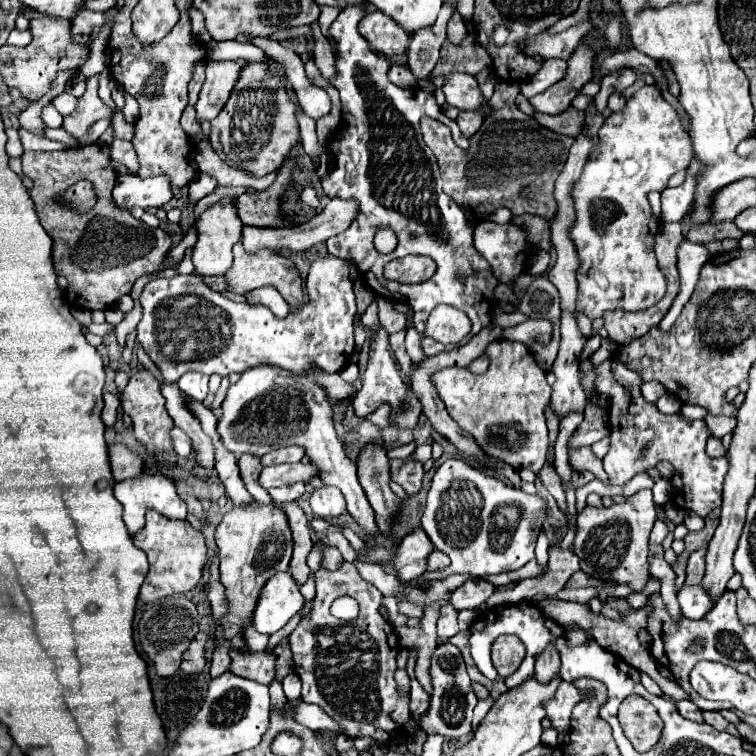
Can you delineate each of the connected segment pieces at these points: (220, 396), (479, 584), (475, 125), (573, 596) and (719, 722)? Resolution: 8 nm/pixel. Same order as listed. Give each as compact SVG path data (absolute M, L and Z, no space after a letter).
M222 378L222 384L220 384L220 388L216 390L216 394L214 394L214 400L212 400L212 404L210 404L210 410L212 410L212 412L216 412L216 410L220 408L222 400L224 400L224 396L226 396L226 390L228 390L228 386L230 386L228 378Z
M466 580L460 588L456 588L450 594L450 604L460 612L460 610L476 610L480 604L484 604L496 588L484 580Z
M472 110L472 112L460 112L460 116L458 116L456 122L458 122L462 134L466 138L472 138L476 134L476 130L482 126L484 116L480 112L476 112L476 110Z
M564 588L556 594L556 598L566 602L588 602L596 594L598 594L596 588Z
M704 712L704 720L706 720L710 726L714 726L716 730L724 730L724 732L728 732L728 734L732 734L732 736L740 736L738 730L736 730L736 726L730 724L720 712Z

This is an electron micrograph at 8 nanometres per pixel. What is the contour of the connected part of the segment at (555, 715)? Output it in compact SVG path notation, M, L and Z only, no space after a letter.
M562 682L554 694L554 698L550 698L544 708L546 708L546 718L552 722L552 728L556 732L564 732L566 728L570 728L570 714L572 708L582 702L586 696L584 692L580 692L574 684Z

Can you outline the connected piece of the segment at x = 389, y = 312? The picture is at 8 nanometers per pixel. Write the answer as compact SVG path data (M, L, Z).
M378 298L378 316L380 316L380 324L384 330L390 330L390 332L400 332L406 328L406 316L396 312L388 300L384 298Z

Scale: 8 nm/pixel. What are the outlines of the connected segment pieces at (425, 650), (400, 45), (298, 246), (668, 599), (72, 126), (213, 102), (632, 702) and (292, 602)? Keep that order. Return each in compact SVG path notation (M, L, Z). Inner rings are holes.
M438 602L424 606L424 616L422 616L420 624L412 628L412 631L404 631L404 639L401 639L402 643L414 646L414 651L418 652L416 678L424 686L426 692L432 690L428 670L430 670L430 656L438 646L438 642L436 642L436 620L440 616L438 608L440 608Z
M380 10L368 12L360 20L358 30L366 38L370 48L386 58L402 56L410 42L410 34Z
M332 198L326 208L314 216L310 222L302 224L302 226L294 226L294 228L256 228L256 226L244 226L242 230L242 244L246 250L262 250L262 248L270 248L270 250L292 250L292 252L302 252L312 248L318 242L326 242L328 238L348 230L348 226L352 224L352 218L356 218L356 214L360 214L360 208L356 206L356 202L352 200L342 200L342 198Z
M658 520L654 524L652 534L650 534L650 556L648 556L648 562L650 562L650 574L662 582L660 596L664 600L666 612L672 616L674 622L680 622L680 606L676 602L676 592L674 592L676 576L674 576L670 564L664 560L664 552L662 552L662 540L666 538L666 534L668 534L666 524L662 520Z
M90 76L86 78L86 92L84 96L78 100L78 106L72 114L64 116L64 124L62 128L74 136L74 138L80 138L88 132L88 128L100 120L100 118L110 118L110 110L106 108L106 104L100 100L98 96L98 82L100 82L100 76Z
M206 62L206 80L196 102L200 122L212 120L220 114L232 94L232 86L236 84L242 68L242 62Z
M628 696L620 708L620 724L638 752L648 752L656 746L662 734L662 718L658 710L640 696Z
M276 572L266 586L256 604L254 628L264 634L274 634L290 622L304 606L304 598L298 590L300 586L288 572Z

